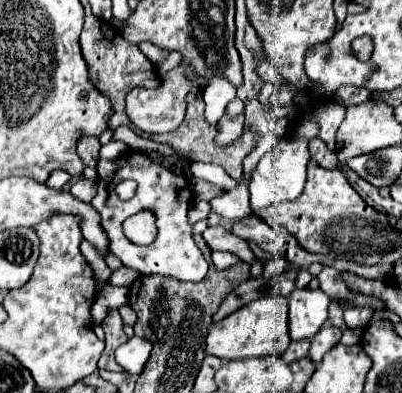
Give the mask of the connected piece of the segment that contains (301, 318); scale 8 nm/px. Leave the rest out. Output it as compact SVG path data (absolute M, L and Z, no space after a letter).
M293 290L289 296L291 340L313 338L327 320L329 296L321 290Z

